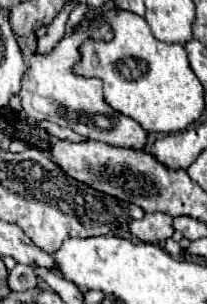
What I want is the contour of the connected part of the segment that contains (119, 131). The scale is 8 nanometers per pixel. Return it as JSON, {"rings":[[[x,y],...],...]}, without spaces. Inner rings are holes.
{"rings":[[[108,22],[96,24],[90,30],[84,28],[74,28],[70,32],[64,34],[64,38],[52,48],[52,52],[48,54],[38,54],[34,52],[28,58],[28,70],[22,78],[22,86],[20,92],[16,94],[20,98],[22,110],[36,122],[48,120],[54,122],[58,126],[68,126],[72,130],[76,130],[78,134],[90,138],[90,140],[100,140],[112,146],[124,146],[124,148],[144,148],[146,146],[146,138],[148,134],[140,128],[138,122],[134,122],[132,118],[126,118],[124,114],[116,112],[102,94],[102,80],[100,78],[84,78],[76,72],[76,66],[80,62],[80,48],[82,44],[92,38],[92,40],[102,40],[102,42],[110,42],[112,40],[112,26]],[[94,114],[104,114],[112,120],[112,128],[104,130],[104,128],[96,128],[90,120]]]}

